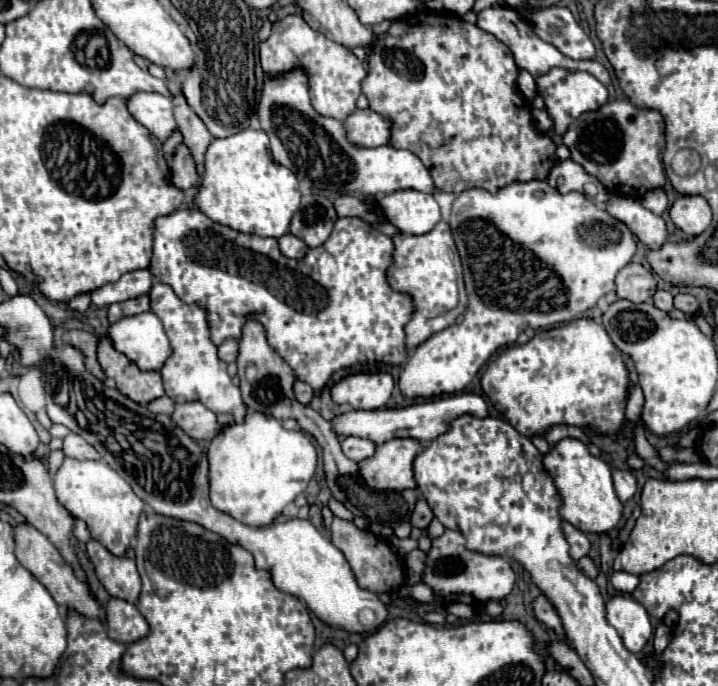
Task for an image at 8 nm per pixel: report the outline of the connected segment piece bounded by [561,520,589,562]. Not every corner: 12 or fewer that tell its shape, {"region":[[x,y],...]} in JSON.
{"region":[[561,522],[569,556],[577,562],[589,552],[587,536],[569,522]]}

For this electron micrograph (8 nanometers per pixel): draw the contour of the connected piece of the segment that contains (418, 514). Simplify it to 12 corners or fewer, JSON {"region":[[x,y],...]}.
{"region":[[423,496],[417,498],[411,526],[427,528],[433,512]]}

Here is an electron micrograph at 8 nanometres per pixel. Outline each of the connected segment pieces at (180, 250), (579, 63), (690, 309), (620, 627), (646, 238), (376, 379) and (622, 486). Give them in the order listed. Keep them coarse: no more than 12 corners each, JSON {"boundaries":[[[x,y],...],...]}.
{"boundaries":[[[199,210],[155,222],[151,274],[211,342],[261,322],[297,380],[401,366],[393,240],[339,218],[311,256]],[[487,8],[475,24],[535,78],[555,66],[585,70],[605,86],[597,60],[573,60],[543,42],[513,8]],[[675,294],[673,306],[689,316],[699,310],[691,294]],[[629,596],[605,604],[607,622],[639,654],[654,632],[647,610]],[[613,196],[607,212],[659,250],[669,238],[665,220],[637,198]],[[387,372],[353,374],[331,398],[355,410],[377,410],[393,392]],[[613,470],[613,486],[621,502],[637,492],[631,470]]]}

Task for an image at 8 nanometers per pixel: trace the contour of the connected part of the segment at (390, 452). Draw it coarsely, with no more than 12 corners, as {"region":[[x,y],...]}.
{"region":[[393,438],[359,462],[373,490],[417,488],[413,460],[425,448]]}

